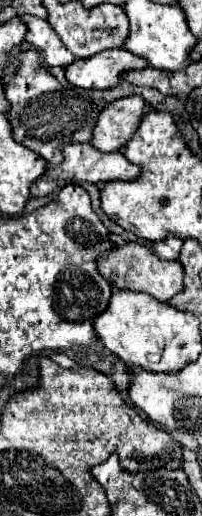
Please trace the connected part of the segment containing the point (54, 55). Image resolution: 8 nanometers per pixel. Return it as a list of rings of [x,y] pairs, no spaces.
[[[23,16],[21,18],[27,24],[27,36],[25,40],[29,44],[33,44],[45,58],[45,62],[49,66],[61,66],[67,68],[67,64],[71,64],[73,60],[77,60],[61,42],[61,38],[55,34],[55,30],[51,28],[51,24],[43,18],[35,18],[35,16]]]

